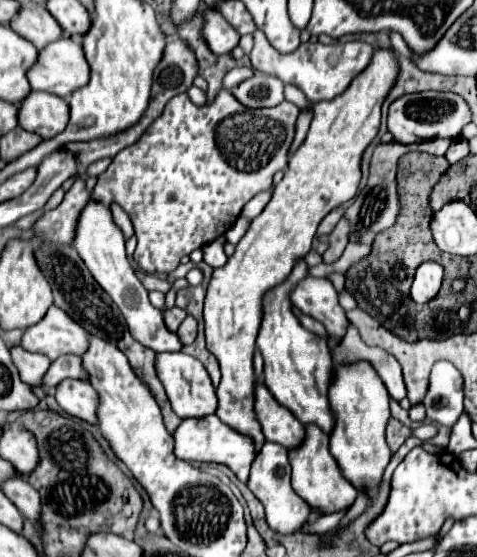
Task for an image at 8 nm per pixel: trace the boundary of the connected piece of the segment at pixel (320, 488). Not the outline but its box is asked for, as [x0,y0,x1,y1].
[289,423,357,513]

